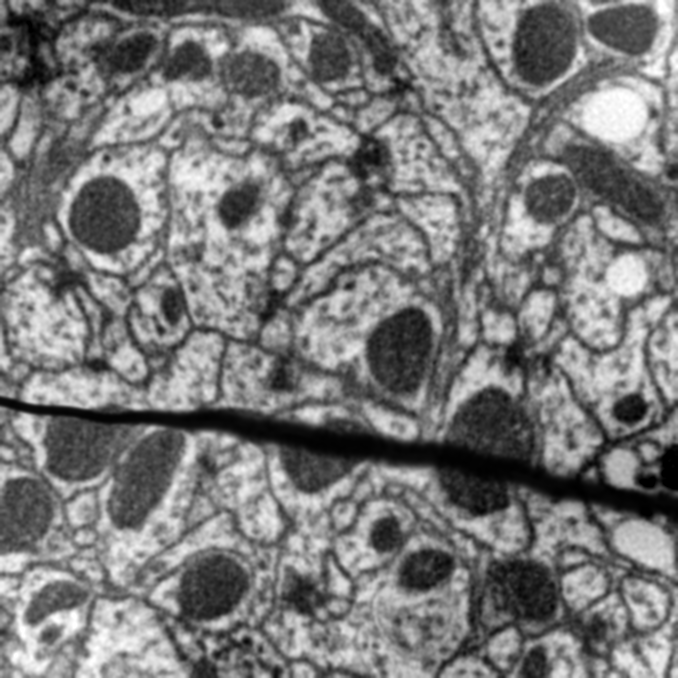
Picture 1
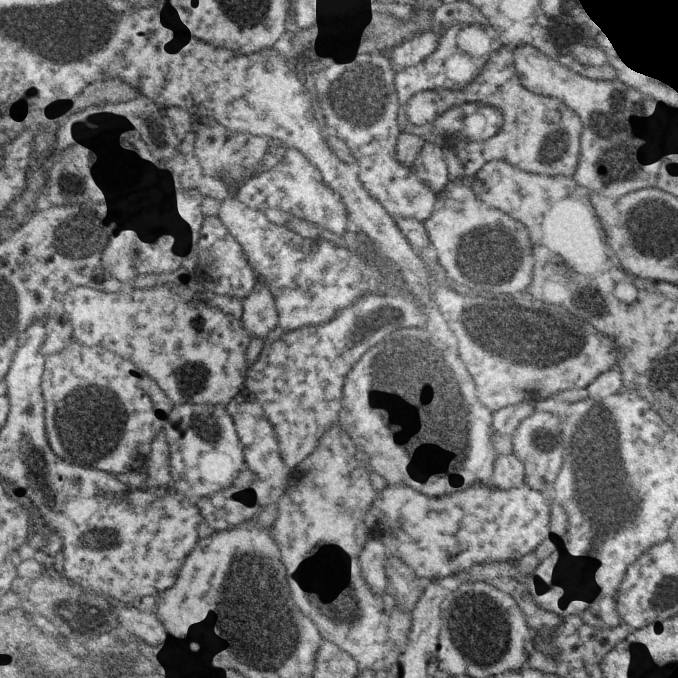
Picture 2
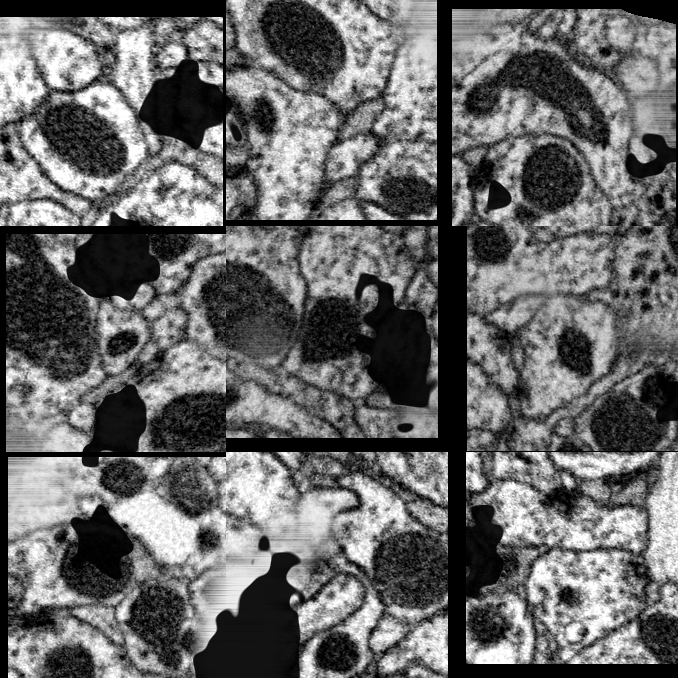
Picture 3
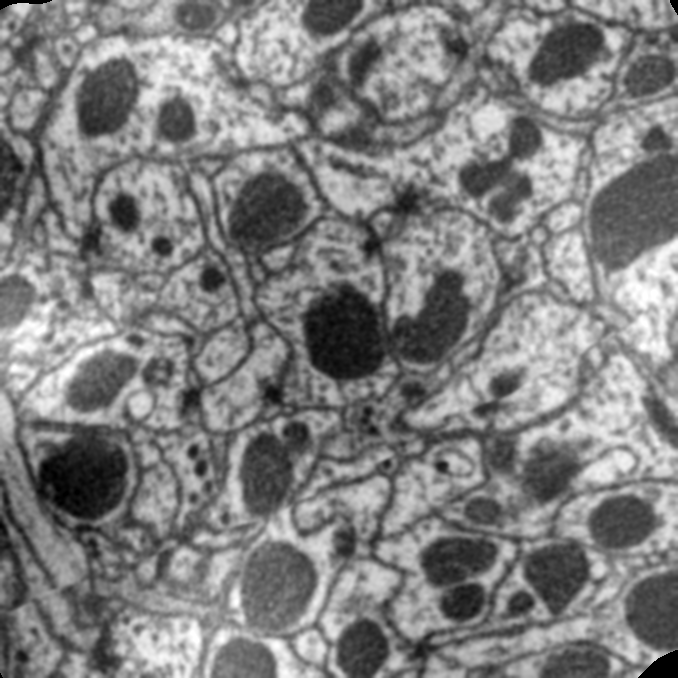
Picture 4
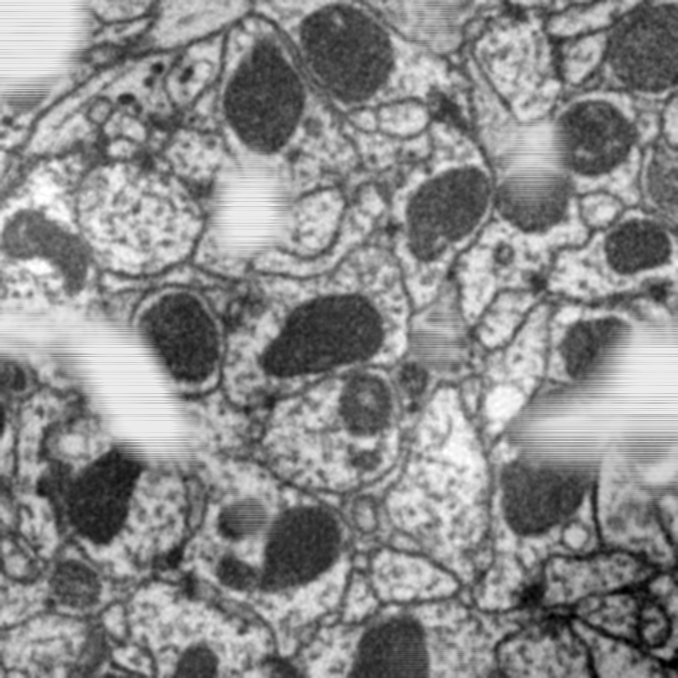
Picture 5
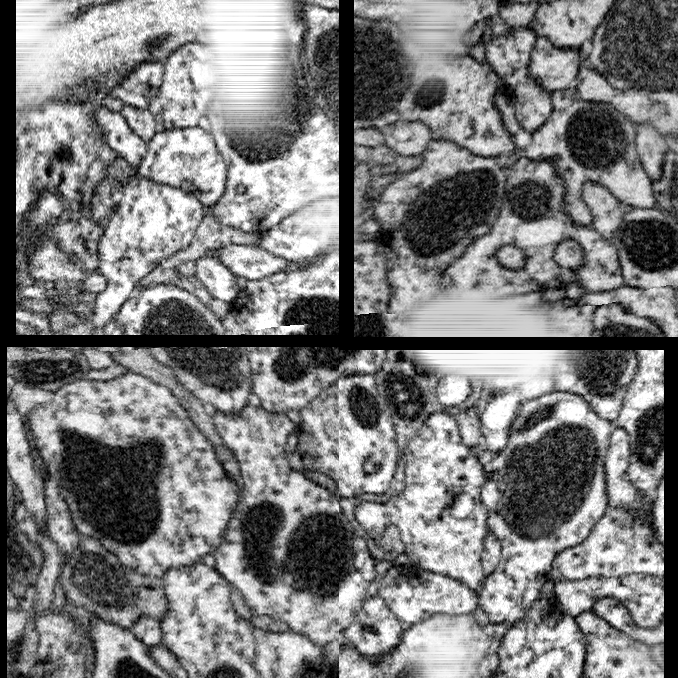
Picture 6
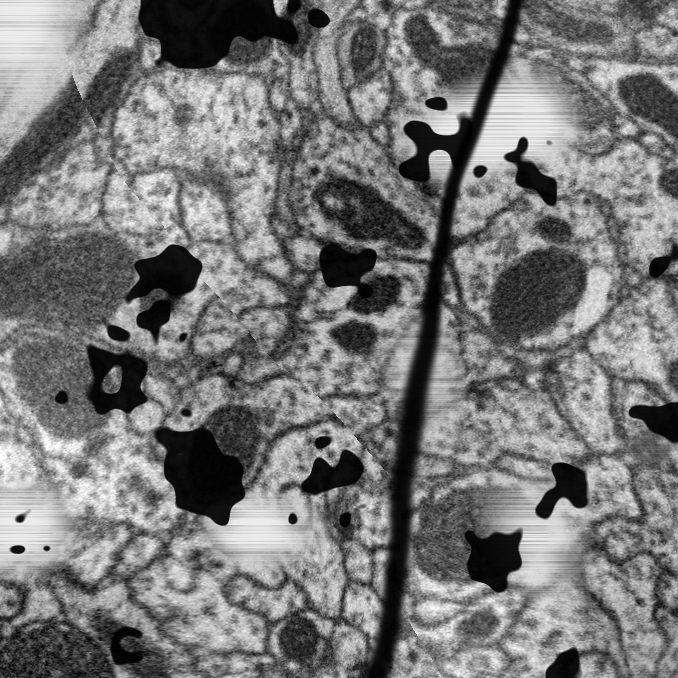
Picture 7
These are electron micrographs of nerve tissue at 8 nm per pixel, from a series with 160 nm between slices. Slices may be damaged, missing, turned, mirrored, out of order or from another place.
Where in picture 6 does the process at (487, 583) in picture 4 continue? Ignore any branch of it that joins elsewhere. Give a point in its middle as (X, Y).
(596, 362)

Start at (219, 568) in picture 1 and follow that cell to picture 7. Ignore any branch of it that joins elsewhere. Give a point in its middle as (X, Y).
(664, 208)

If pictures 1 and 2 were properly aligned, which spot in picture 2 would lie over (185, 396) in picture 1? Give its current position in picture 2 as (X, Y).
(268, 469)

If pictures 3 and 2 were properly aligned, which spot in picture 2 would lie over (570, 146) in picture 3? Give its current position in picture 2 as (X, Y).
(60, 442)

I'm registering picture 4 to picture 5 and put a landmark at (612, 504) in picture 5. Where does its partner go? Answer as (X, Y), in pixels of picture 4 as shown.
(609, 510)

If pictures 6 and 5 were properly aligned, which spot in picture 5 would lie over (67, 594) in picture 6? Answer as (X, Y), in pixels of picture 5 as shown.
(44, 602)

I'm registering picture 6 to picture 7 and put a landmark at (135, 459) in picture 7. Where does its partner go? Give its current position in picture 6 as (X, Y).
(449, 129)

